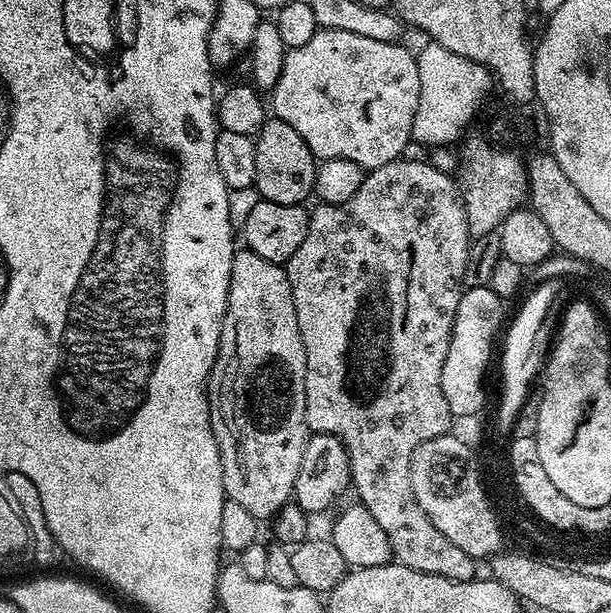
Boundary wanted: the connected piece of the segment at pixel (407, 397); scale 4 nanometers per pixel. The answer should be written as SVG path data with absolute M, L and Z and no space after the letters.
M400 158L380 168L370 169L364 175L361 182L361 190L357 190L357 194L353 194L353 198L349 198L349 202L341 202L340 204L316 203L316 208L312 207L309 212L311 221L309 222L309 230L305 234L305 242L301 242L301 246L297 246L297 254L293 254L293 258L289 258L286 262L287 277L293 290L293 306L297 314L297 330L301 330L301 342L305 346L305 418L307 419L308 429L312 433L328 432L330 436L339 437L339 441L345 446L345 450L349 454L349 462L351 463L351 488L353 492L359 495L356 496L358 503L363 504L365 510L369 510L369 514L373 514L373 519L381 525L381 530L385 530L385 538L389 538L391 555L398 563L409 566L409 570L421 570L421 574L437 574L441 578L449 578L450 580L474 580L477 576L477 572L475 572L476 557L465 554L465 550L461 550L455 543L449 542L449 538L445 538L445 534L441 534L441 530L437 530L437 526L433 526L433 522L429 522L429 514L425 514L425 510L421 510L421 506L413 494L413 482L411 481L411 459L417 450L417 446L429 438L446 436L452 431L451 423L453 423L453 417L449 410L449 402L445 402L445 393L441 390L441 370L445 366L445 358L449 354L449 342L451 341L451 331L453 330L453 318L457 314L457 302L461 302L465 291L463 275L465 274L467 250L471 247L473 237L467 225L467 215L465 214L463 197L460 193L458 183L448 173L442 172L440 168L436 168L434 164L428 162L426 159L423 159L424 161L407 159Z

